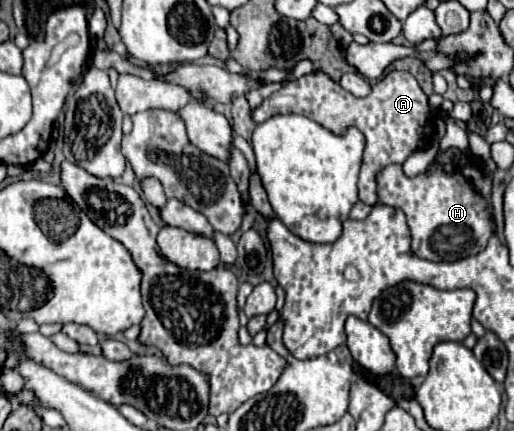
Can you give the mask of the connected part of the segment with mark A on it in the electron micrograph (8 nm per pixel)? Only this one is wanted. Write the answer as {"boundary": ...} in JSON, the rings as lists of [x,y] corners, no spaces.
{"boundary":[[[314,70],[302,78],[286,84],[272,96],[268,96],[262,102],[262,106],[252,112],[252,118],[256,120],[256,124],[260,124],[260,122],[268,120],[270,116],[290,114],[290,112],[308,116],[338,136],[346,134],[346,130],[350,126],[358,128],[364,134],[366,148],[364,148],[364,162],[362,162],[362,170],[360,170],[358,190],[360,190],[360,202],[364,202],[368,206],[378,204],[378,190],[376,190],[378,188],[378,182],[376,182],[378,172],[390,164],[402,164],[410,154],[424,150],[428,146],[428,142],[432,138],[436,138],[434,118],[444,120],[444,114],[432,112],[432,108],[428,104],[428,96],[418,86],[416,78],[412,74],[400,72],[400,70],[388,72],[372,88],[372,92],[364,98],[352,96],[338,82],[334,82],[326,72]]]}

